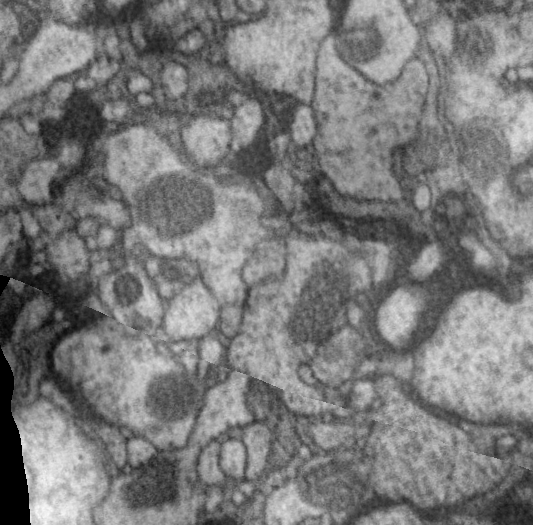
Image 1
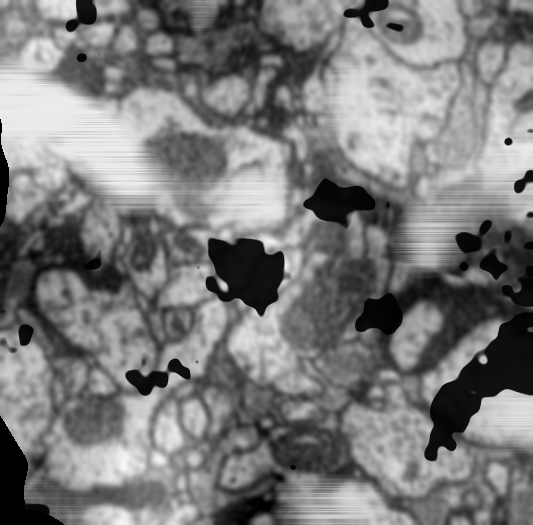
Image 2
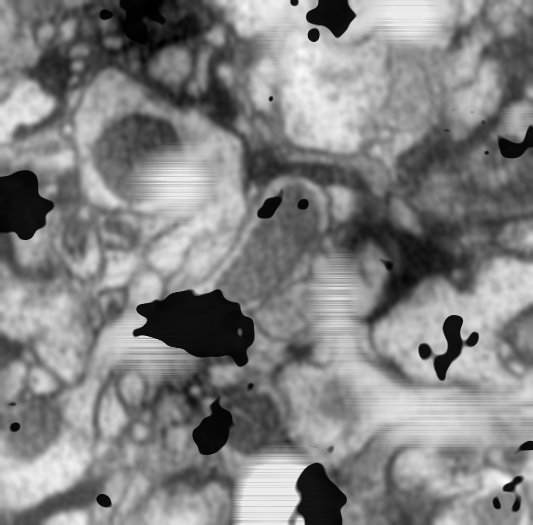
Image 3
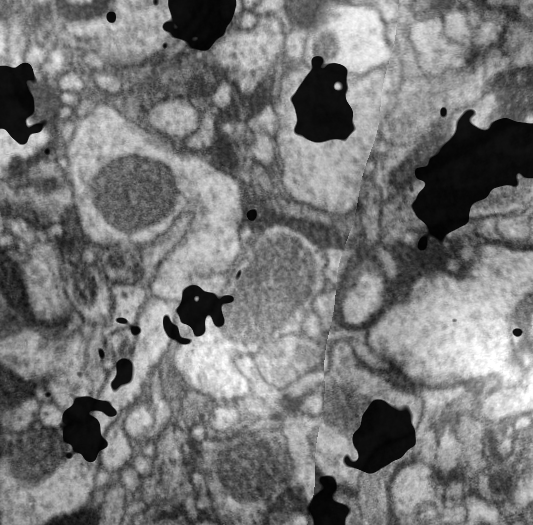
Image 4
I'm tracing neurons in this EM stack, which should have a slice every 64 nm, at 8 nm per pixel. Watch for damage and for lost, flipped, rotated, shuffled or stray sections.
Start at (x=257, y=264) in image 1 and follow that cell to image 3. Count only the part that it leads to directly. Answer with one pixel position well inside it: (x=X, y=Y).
(x=205, y=255)

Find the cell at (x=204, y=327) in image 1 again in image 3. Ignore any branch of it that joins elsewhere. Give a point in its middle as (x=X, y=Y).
(x=120, y=265)

